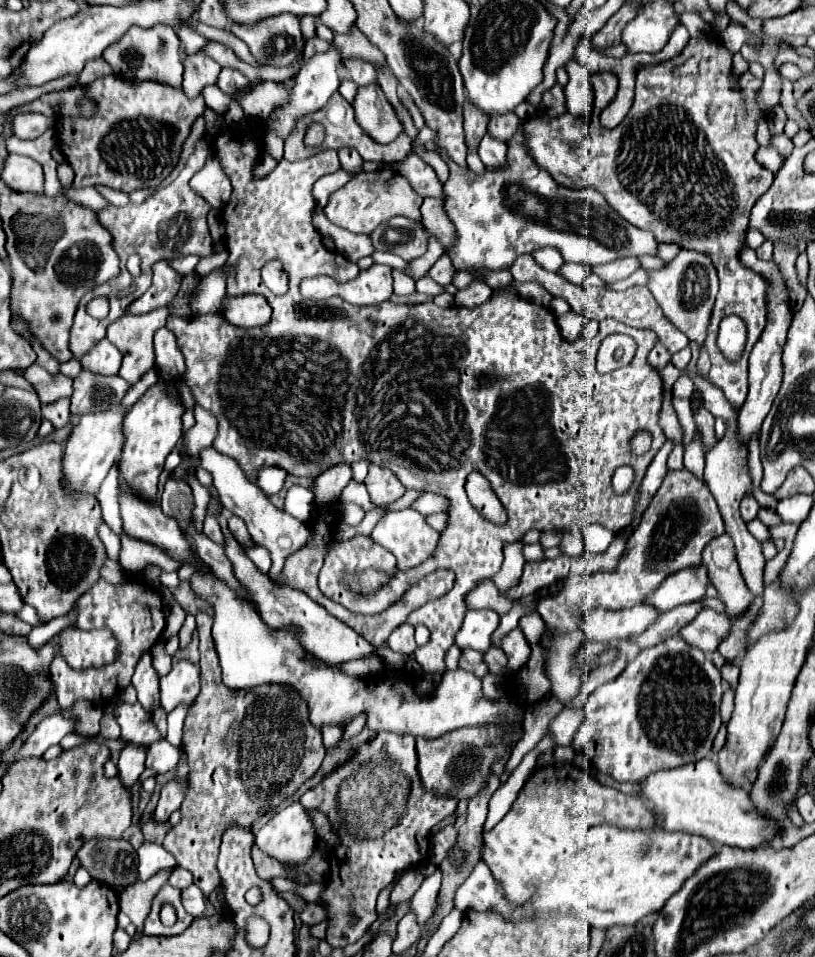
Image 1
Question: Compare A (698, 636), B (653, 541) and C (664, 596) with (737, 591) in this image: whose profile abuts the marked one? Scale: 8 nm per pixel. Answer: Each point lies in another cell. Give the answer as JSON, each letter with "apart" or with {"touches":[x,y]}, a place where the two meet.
{"A":{"touches":[728,616]},"B":{"touches":[708,543]},"C":{"touches":[706,572]}}

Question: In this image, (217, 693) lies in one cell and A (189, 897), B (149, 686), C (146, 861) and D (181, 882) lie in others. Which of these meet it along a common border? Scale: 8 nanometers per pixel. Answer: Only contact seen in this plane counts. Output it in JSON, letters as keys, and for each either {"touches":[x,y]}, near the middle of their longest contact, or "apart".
{"A":{"touches":[201,892]},"B":"apart","C":{"touches":[170,853]},"D":{"touches":[188,871]}}

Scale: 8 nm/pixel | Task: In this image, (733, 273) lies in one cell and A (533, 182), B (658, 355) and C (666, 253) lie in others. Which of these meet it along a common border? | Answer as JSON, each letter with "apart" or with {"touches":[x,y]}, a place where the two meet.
{"A":{"touches":[602,195]},"B":"apart","C":{"touches":[670,243]}}

